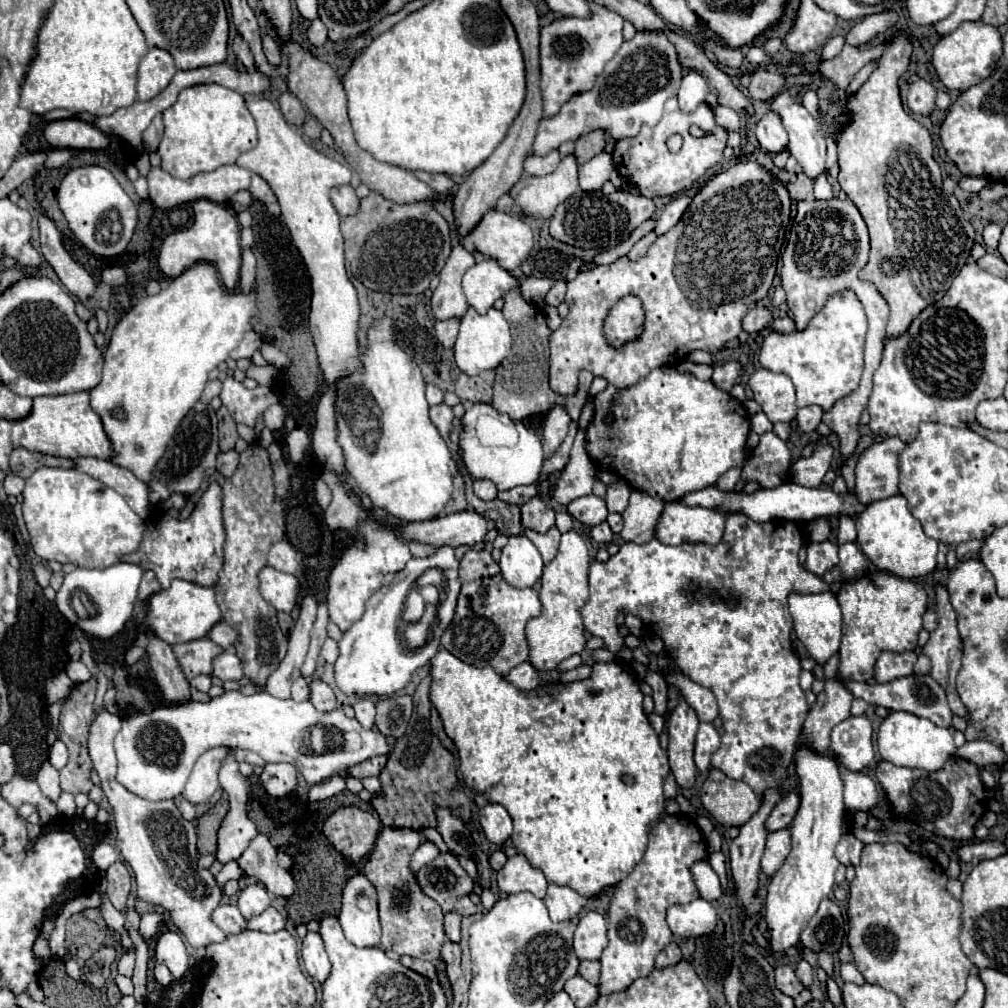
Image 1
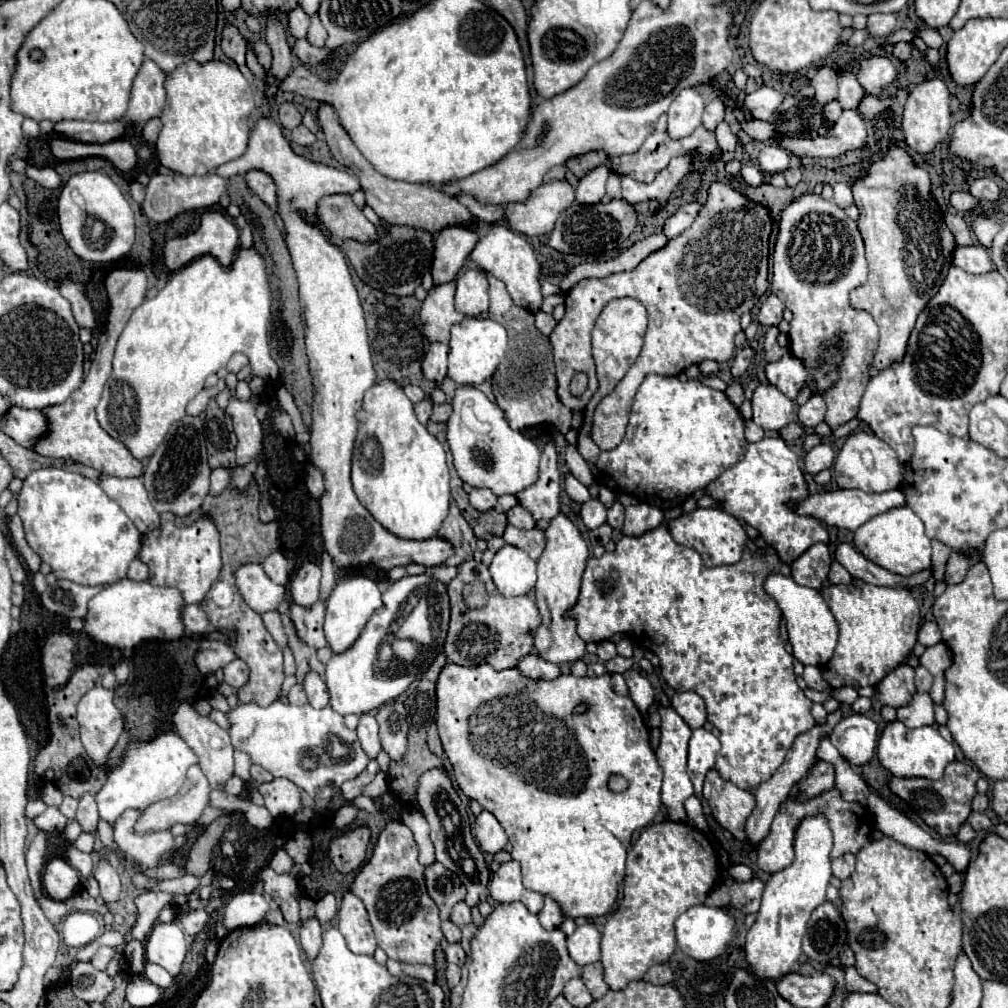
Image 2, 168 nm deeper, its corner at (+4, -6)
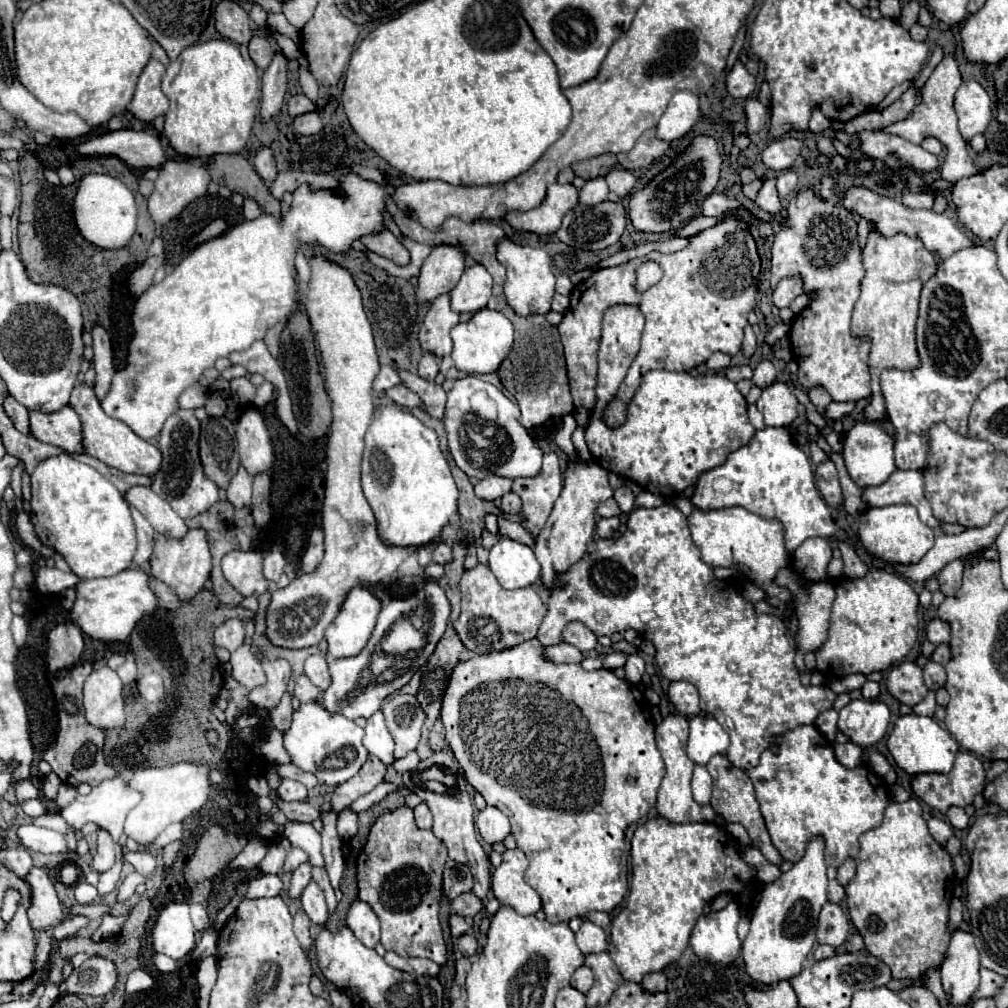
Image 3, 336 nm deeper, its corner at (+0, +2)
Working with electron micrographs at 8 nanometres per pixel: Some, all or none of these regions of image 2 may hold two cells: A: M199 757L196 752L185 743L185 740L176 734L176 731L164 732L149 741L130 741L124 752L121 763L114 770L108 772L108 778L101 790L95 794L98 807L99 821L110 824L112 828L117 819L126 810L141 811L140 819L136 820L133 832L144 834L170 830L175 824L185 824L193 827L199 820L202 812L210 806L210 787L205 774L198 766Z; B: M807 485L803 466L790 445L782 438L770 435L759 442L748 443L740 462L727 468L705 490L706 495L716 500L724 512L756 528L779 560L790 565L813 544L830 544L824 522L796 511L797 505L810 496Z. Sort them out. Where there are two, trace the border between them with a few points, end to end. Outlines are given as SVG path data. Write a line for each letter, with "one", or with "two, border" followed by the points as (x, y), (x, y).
A: two, border (197, 764), (195, 763), (185, 772), (182, 783), (172, 795), (150, 803), (141, 811)
B: one

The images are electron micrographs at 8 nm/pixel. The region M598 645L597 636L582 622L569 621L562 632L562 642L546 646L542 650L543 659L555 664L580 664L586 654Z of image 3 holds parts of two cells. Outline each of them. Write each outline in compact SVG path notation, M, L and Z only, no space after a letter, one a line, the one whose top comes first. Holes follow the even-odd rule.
M569 621L563 629L562 641L575 646L584 654L592 651L598 645L597 636L582 622Z
M561 642L552 646L546 646L542 650L543 659L555 664L576 663L580 664L586 654L579 651L575 646Z

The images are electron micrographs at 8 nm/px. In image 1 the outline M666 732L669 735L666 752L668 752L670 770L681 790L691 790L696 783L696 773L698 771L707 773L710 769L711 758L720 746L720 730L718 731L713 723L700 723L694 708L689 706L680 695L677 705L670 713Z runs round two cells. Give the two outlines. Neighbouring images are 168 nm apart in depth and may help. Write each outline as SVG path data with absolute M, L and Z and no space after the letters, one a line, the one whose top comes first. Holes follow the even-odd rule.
M680 695L666 725L666 732L669 735L666 752L670 770L681 790L691 790L696 783L698 768L694 761L694 745L699 723L694 708Z
M699 723L694 745L694 761L698 771L707 773L713 754L719 748L720 730L713 723Z

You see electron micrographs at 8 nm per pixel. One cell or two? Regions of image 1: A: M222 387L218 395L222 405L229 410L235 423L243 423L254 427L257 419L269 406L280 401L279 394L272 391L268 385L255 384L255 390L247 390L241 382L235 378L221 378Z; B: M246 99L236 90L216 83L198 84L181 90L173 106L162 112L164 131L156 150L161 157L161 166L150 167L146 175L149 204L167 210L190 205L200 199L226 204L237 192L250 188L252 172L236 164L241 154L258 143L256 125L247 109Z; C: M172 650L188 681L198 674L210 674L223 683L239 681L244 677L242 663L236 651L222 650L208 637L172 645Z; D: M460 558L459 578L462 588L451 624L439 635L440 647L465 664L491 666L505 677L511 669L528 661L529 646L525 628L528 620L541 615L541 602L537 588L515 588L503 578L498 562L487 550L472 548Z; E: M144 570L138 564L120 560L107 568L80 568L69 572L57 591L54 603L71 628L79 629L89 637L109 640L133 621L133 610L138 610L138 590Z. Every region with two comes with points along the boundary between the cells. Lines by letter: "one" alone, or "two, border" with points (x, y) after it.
A: one
B: two, border (235, 163), (225, 163), (213, 170), (196, 173), (189, 178), (174, 177), (159, 167)
C: two, border (224, 650), (211, 660), (210, 673)
D: one
E: one

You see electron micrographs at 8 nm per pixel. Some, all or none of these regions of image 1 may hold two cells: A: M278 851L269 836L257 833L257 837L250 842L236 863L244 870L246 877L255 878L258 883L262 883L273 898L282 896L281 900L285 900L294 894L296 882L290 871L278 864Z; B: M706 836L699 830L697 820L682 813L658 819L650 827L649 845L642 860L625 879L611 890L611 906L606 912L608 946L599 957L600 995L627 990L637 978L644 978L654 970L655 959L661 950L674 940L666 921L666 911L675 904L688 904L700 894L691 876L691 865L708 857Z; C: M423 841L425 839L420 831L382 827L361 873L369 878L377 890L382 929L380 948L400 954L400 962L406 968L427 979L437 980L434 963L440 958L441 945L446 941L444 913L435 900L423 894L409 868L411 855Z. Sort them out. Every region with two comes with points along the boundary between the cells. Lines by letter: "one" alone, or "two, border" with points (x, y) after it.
A: one
B: one
C: two, border (401, 955), (412, 955), (433, 963)

